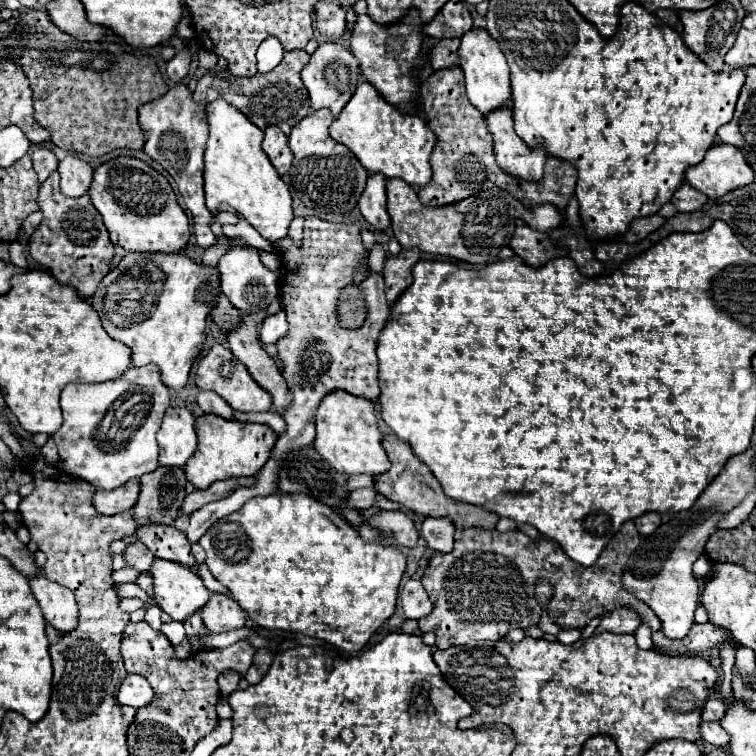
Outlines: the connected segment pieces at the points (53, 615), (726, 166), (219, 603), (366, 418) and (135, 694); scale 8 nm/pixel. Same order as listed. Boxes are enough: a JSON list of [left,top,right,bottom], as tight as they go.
[[29,574,77,632],[685,144,755,198],[201,594,247,632],[315,392,391,478],[117,674,153,708]]

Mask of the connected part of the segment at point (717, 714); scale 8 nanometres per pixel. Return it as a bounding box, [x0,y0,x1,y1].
[701,698,725,722]

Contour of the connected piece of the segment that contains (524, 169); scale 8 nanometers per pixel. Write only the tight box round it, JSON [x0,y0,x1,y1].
[485,108,547,180]

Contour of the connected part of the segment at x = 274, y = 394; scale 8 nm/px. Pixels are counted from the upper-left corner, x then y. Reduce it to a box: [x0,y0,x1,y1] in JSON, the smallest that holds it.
[225,299,289,412]

